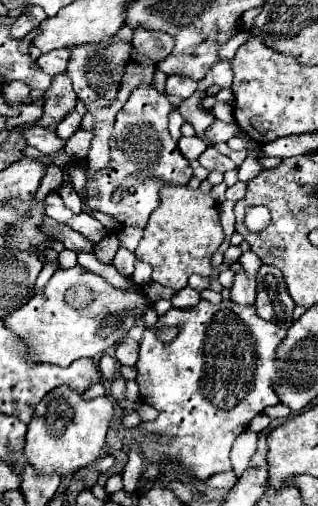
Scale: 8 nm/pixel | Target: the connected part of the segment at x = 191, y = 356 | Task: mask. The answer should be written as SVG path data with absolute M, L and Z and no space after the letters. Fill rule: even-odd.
M200 299L192 309L170 309L158 317L152 337L144 337L140 343L140 357L136 363L140 387L140 399L158 411L158 419L152 423L140 423L134 429L134 439L140 443L142 453L148 461L178 461L190 469L198 479L208 479L220 471L230 471L230 449L236 437L248 427L248 421L262 413L268 405L278 405L278 371L276 371L276 347L286 337L286 331L264 321L256 315L254 305L236 305L226 299L210 303ZM162 327L178 327L178 335L170 343L162 343L158 333ZM148 433L164 435L160 441L146 437Z

